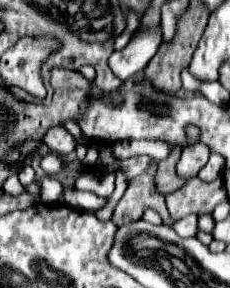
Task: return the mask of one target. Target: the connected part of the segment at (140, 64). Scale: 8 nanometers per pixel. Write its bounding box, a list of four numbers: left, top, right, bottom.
[108,26,163,80]

